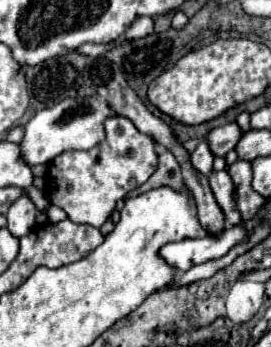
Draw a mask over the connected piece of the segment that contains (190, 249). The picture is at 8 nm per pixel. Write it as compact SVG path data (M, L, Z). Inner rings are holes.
M229 225L217 237L207 235L203 239L185 239L185 241L167 243L159 249L159 257L167 265L175 267L179 273L185 273L193 265L227 255L227 251L237 243L241 243L245 237L247 237L247 231L243 225L233 225L233 227Z

